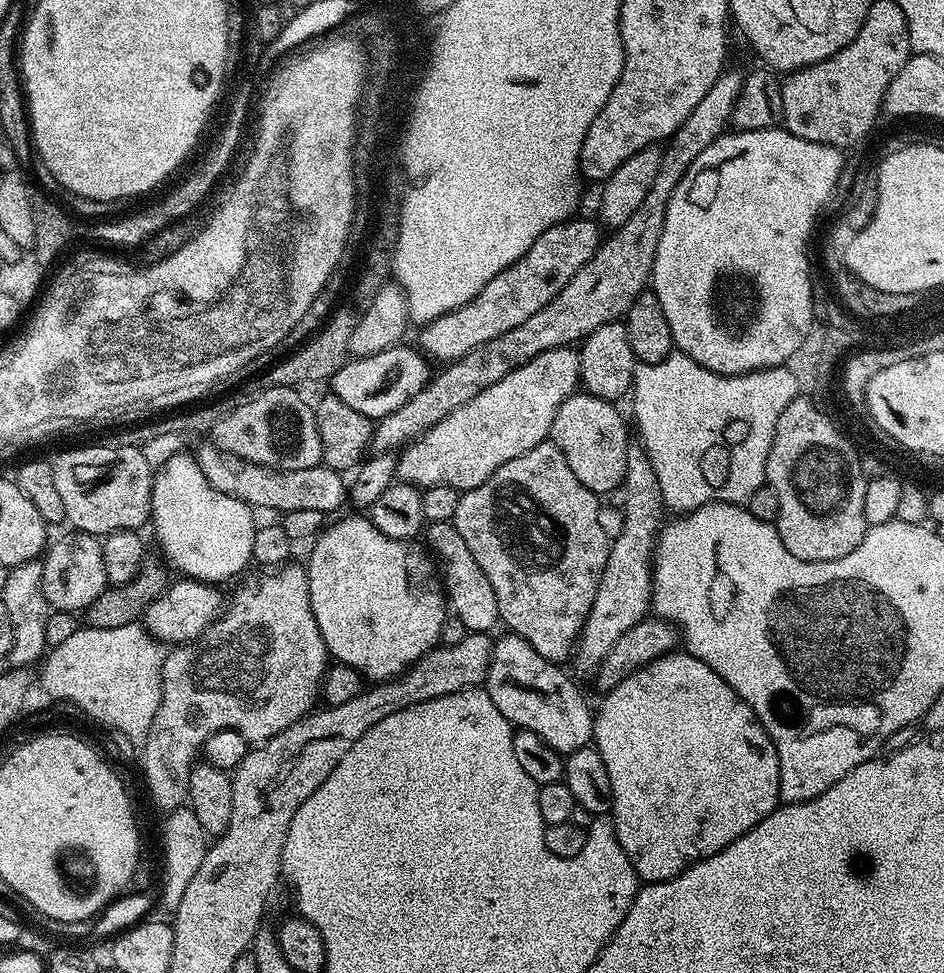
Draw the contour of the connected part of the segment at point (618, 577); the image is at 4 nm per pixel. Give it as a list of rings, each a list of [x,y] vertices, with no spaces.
[[[630,444],[626,454],[626,474],[622,485],[622,528],[611,541],[606,566],[600,575],[598,590],[590,606],[590,614],[580,627],[580,635],[574,649],[574,661],[580,672],[595,673],[606,654],[630,630],[649,613],[652,594],[652,566],[663,513],[661,487],[649,456],[641,445]]]

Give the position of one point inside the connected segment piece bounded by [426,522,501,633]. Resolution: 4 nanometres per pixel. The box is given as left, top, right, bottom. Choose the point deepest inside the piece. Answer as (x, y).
(468, 593)

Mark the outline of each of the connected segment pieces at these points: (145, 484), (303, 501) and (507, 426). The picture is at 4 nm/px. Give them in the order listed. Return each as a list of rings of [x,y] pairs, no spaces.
[[[102,442],[89,448],[68,448],[51,457],[54,483],[66,509],[65,521],[75,531],[88,532],[97,538],[118,530],[143,529],[152,515],[154,475],[154,464],[143,454],[140,448],[112,448],[108,442]]]
[[[205,442],[194,452],[202,474],[222,494],[230,494],[236,500],[246,502],[253,509],[273,508],[277,514],[294,510],[318,510],[331,514],[339,510],[350,496],[350,488],[345,477],[336,469],[321,462],[306,470],[286,470],[277,472],[275,468],[263,468],[260,464],[250,464],[247,460],[239,460],[228,452],[221,452],[215,444]]]
[[[575,347],[546,350],[546,354],[538,354],[538,358],[530,358],[518,370],[506,374],[502,382],[494,382],[494,386],[486,386],[478,398],[470,398],[466,406],[458,406],[454,414],[446,414],[430,430],[426,430],[411,441],[399,453],[396,462],[396,480],[405,484],[414,484],[423,490],[430,486],[450,486],[460,489],[461,493],[471,488],[482,486],[498,470],[498,466],[506,466],[514,458],[526,454],[526,450],[534,450],[534,446],[545,443],[549,439],[554,414],[558,406],[567,396],[577,391],[580,384],[580,353]]]

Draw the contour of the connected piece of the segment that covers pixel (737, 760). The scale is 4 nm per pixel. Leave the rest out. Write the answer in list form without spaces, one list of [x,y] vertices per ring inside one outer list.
[[[673,650],[664,656],[659,656],[654,662],[639,668],[634,674],[630,674],[618,686],[614,686],[603,697],[604,700],[594,712],[592,722],[592,738],[598,754],[602,754],[602,762],[606,762],[606,771],[610,774],[610,790],[612,791],[612,810],[610,819],[618,842],[622,850],[626,850],[626,858],[634,866],[637,876],[644,882],[657,880],[669,880],[685,872],[691,864],[697,864],[699,860],[710,858],[721,852],[730,842],[734,842],[742,834],[756,828],[762,818],[769,816],[781,803],[780,799],[780,763],[778,762],[778,750],[774,742],[768,736],[767,730],[760,725],[760,719],[754,714],[742,698],[726,683],[706,662],[694,658],[687,650]]]

